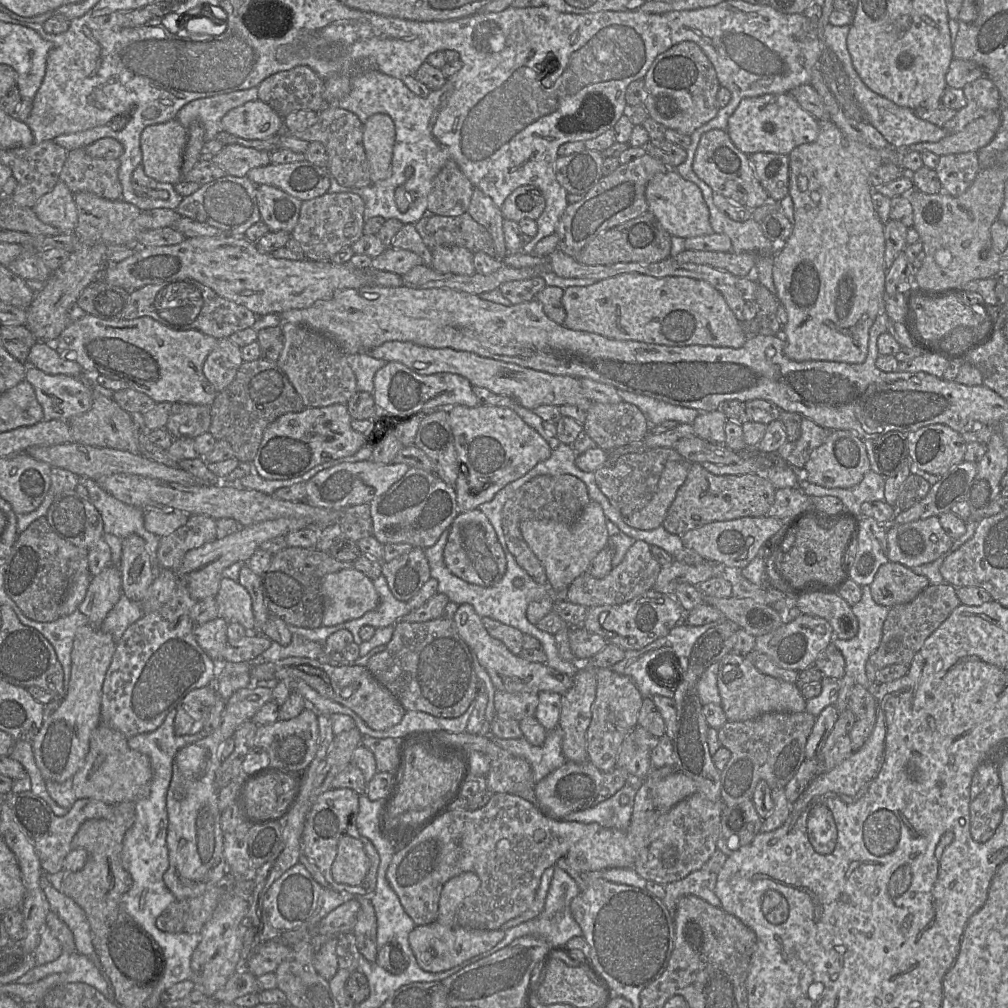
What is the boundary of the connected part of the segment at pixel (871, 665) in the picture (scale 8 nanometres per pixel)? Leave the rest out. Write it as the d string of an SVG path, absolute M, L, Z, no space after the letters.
M945 583L930 584L912 601L891 607L883 625L881 643L866 663L866 675L869 681L877 686L877 673L886 666L893 664L910 665L927 638L960 604L962 603L956 594L956 588L950 583Z

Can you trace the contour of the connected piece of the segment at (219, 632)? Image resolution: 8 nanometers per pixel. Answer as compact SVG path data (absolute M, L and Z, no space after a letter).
M218 616L204 624L195 625L193 629L193 634L198 645L219 665L224 663L221 662L221 659L222 651L228 642L227 626L228 622Z

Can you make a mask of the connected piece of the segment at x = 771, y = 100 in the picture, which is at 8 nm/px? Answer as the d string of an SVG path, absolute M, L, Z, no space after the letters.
M781 93L743 98L729 117L726 131L733 144L747 155L757 151L785 153L788 155L796 146L816 140L819 129L820 121L803 109L790 93Z

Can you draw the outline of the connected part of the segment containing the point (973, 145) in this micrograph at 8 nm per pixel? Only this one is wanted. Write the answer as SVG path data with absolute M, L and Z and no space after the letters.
M997 111L972 121L961 131L948 133L948 135L942 138L940 141L920 142L913 144L904 150L899 151L903 152L910 150L910 151L919 151L921 153L924 150L928 150L939 156L955 153L964 153L969 151L978 151L979 149L988 145L992 141L1000 125L1001 125L1001 112Z

